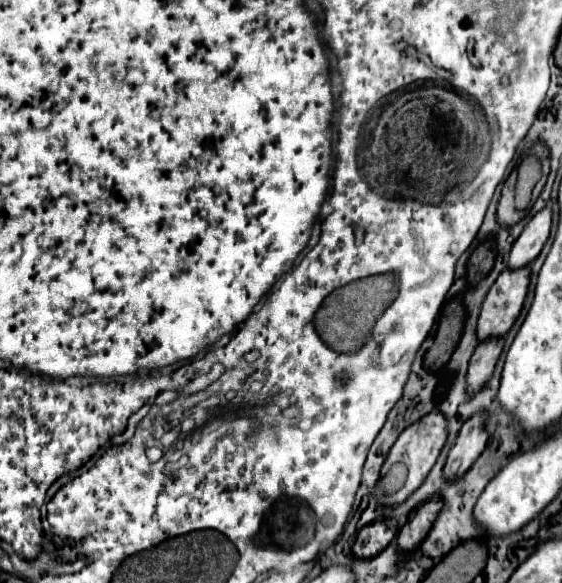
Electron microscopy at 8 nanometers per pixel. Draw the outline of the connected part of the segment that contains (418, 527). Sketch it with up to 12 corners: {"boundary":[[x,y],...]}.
{"boundary":[[439,498],[423,504],[399,528],[397,546],[411,554],[425,540]]}

